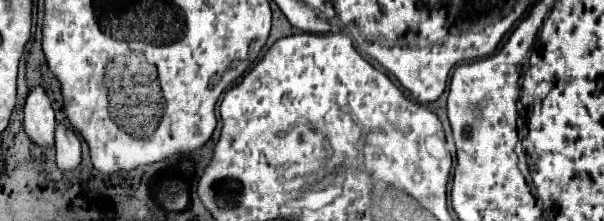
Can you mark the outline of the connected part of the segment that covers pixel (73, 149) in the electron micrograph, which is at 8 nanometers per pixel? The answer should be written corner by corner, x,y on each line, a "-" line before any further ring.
64,122
56,124
56,164
60,170
74,170
80,164
80,140

